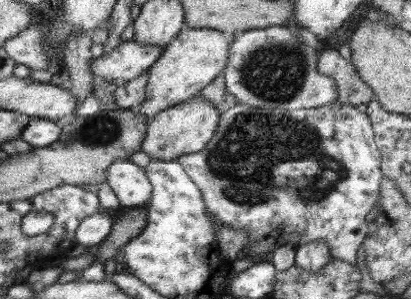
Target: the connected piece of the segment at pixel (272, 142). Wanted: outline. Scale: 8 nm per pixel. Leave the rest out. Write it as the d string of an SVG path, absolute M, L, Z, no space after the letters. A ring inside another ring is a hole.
M337 101L326 103L324 106L300 109L300 110L282 110L267 109L258 107L249 107L245 104L234 104L225 112L220 113L220 121L216 127L216 133L208 141L204 150L198 153L181 155L175 160L181 164L189 179L199 188L204 200L204 206L207 207L208 213L213 215L217 221L229 229L244 229L249 237L248 254L256 260L257 264L260 260L268 259L270 253L281 245L290 245L292 248L313 241L323 241L328 247L330 257L344 260L345 263L355 265L355 251L357 247L362 245L361 239L367 233L367 223L365 223L365 215L371 211L371 207L377 201L377 193L380 193L379 183L382 182L381 173L379 173L379 153L377 153L376 143L373 143L372 122L368 115L358 111L355 106L346 106L339 104Z

